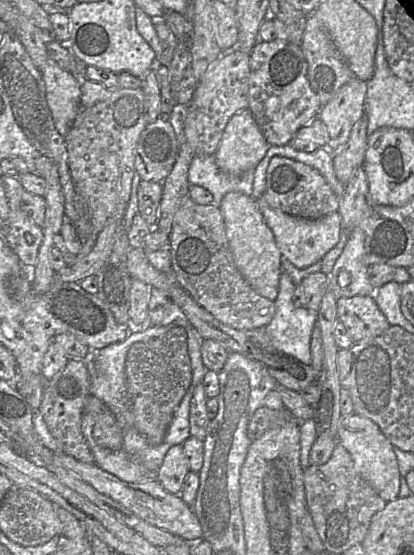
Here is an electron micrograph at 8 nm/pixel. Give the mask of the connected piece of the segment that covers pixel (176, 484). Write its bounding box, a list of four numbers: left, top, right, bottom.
[158,446,189,496]

